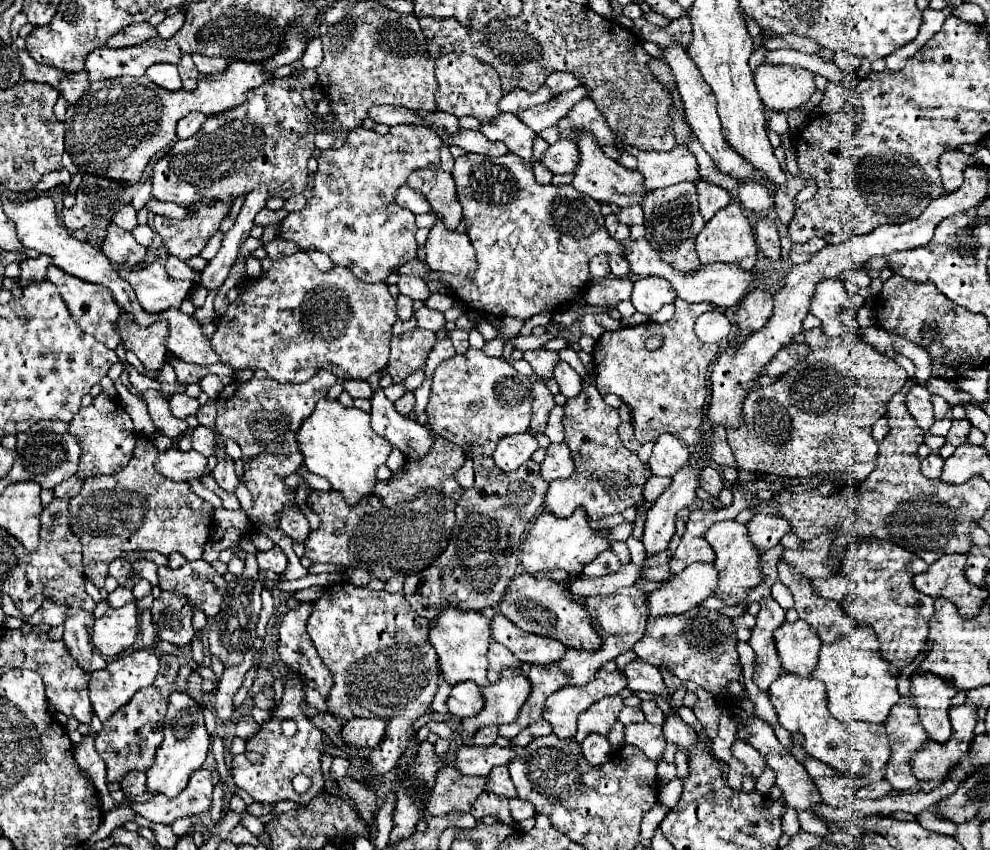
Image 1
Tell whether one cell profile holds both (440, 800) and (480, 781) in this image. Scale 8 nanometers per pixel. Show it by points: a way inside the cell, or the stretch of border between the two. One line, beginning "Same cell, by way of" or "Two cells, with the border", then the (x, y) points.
Same cell, by way of (459, 784)

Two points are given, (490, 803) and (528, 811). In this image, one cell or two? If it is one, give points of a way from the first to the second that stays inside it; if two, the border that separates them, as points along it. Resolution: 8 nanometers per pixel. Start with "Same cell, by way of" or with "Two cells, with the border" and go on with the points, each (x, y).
Two cells, with the border (509, 799), (509, 809), (511, 812), (513, 823)

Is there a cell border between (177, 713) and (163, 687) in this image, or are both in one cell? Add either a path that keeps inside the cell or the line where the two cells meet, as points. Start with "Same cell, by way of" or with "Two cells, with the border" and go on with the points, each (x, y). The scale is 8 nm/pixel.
Two cells, with the border (146, 773), (146, 770), (149, 770), (150, 766), (154, 765), (156, 752), (163, 742), (163, 729), (169, 706), (169, 697), (177, 692)

